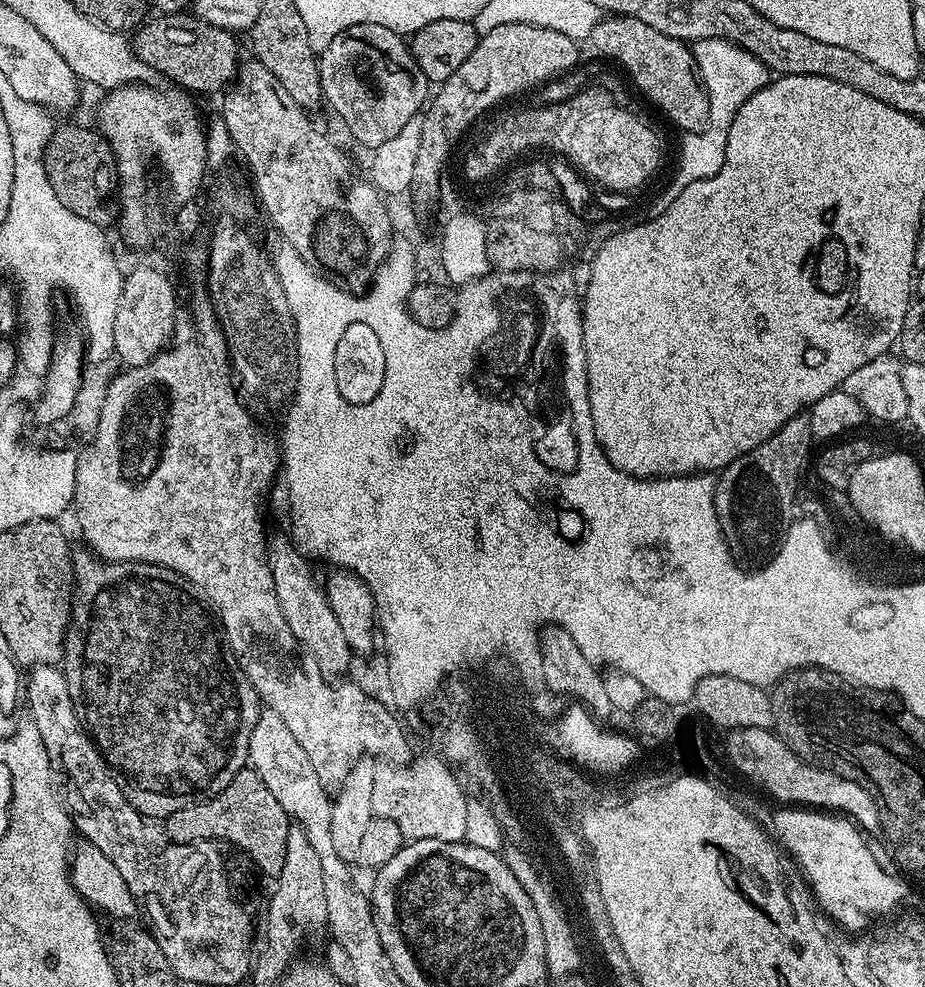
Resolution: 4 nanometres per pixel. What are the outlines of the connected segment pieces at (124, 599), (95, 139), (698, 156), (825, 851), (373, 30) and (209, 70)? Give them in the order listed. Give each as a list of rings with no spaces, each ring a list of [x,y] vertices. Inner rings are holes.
[[[87,547],[72,548],[72,621],[68,623],[68,634],[64,637],[64,658],[62,671],[66,678],[66,686],[70,690],[70,698],[79,705],[78,712],[82,723],[94,737],[94,743],[100,749],[100,755],[112,770],[118,786],[134,806],[134,810],[145,818],[160,816],[166,818],[174,814],[174,810],[182,810],[182,806],[195,804],[207,797],[209,793],[221,792],[248,764],[248,747],[250,734],[262,711],[260,697],[254,686],[244,676],[239,660],[232,654],[223,631],[218,627],[213,613],[206,607],[205,601],[193,591],[192,583],[185,580],[177,572],[169,568],[161,568],[158,564],[141,564],[139,562],[109,562],[99,559],[95,552]]]
[[[64,124],[60,128],[59,125],[44,151],[44,165],[50,186],[54,186],[54,194],[58,194],[58,202],[62,202],[66,210],[78,214],[78,218],[86,218],[107,229],[108,224],[115,225],[118,220],[117,201],[108,200],[114,196],[118,184],[116,155],[103,135],[92,128],[83,128],[80,124]]]
[[[698,40],[691,45],[691,50],[693,58],[696,59],[700,82],[708,89],[710,118],[702,131],[685,135],[679,141],[685,154],[678,184],[684,186],[718,174],[726,154],[726,138],[730,134],[730,122],[734,122],[734,114],[742,110],[746,98],[758,94],[758,90],[765,88],[770,79],[768,67],[733,41]]]
[[[782,806],[776,824],[780,824],[780,835],[788,840],[788,847],[797,852],[808,869],[825,909],[840,916],[844,924],[859,927],[900,896],[897,875],[882,868],[859,827],[847,817],[800,806]]]
[[[355,24],[342,30],[319,53],[318,63],[323,99],[336,111],[345,130],[368,150],[382,146],[410,118],[421,115],[430,96],[430,82],[413,58],[409,41],[386,26]]]
[[[160,14],[155,18],[157,20],[149,19],[135,29],[130,41],[138,58],[157,74],[173,80],[176,83],[173,85],[192,94],[223,93],[236,79],[242,55],[240,56],[240,48],[236,45],[237,37],[233,33],[210,26],[192,14]]]

